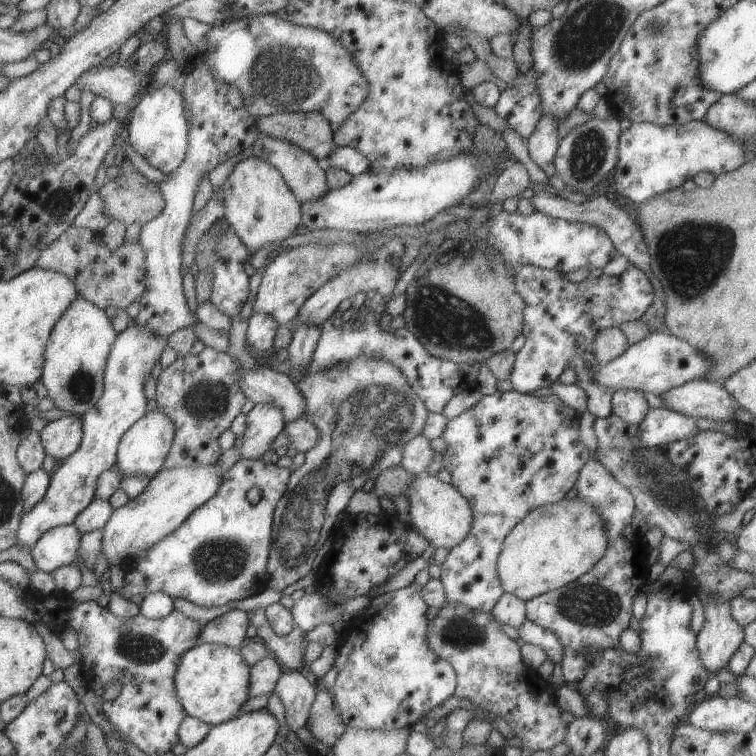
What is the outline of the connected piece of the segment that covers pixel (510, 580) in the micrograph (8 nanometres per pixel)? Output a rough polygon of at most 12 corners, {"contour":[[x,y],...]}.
{"contour":[[579,498],[530,510],[496,572],[523,601],[581,578],[608,545]]}

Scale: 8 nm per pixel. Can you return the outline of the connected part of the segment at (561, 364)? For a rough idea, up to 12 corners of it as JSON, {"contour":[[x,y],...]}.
{"contour":[[631,263],[577,283],[514,269],[523,346],[513,391],[567,368],[594,418],[613,390],[593,382],[593,340],[650,313],[653,288]]}

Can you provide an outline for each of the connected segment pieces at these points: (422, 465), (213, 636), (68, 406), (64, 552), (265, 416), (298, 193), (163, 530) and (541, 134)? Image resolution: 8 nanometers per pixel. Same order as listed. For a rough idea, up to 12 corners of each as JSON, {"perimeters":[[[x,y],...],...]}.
{"perimeters":[[[419,433],[403,444],[399,465],[420,476],[433,460]],[[232,609],[207,622],[197,643],[240,649],[248,616]],[[77,295],[51,328],[40,376],[54,408],[101,398],[117,334]],[[72,524],[41,534],[29,552],[50,573],[73,563],[81,535]],[[254,403],[237,439],[241,460],[260,459],[283,430],[275,404]],[[271,136],[243,154],[269,162],[300,204],[328,186],[322,163],[299,146]],[[217,464],[161,469],[101,528],[107,566],[171,534],[221,484]],[[542,116],[524,144],[529,160],[554,174],[557,120]]]}

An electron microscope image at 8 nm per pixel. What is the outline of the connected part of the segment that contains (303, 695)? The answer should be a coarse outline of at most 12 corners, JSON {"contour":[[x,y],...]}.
{"contour":[[299,671],[281,674],[272,691],[288,730],[301,733],[317,691]]}

